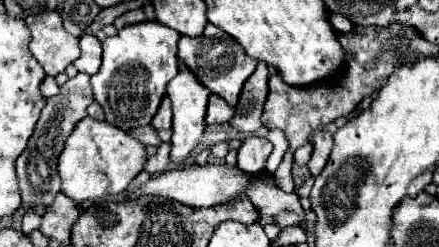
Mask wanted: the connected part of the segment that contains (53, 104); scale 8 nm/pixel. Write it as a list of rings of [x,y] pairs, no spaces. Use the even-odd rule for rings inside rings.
[[[78,72],[74,78],[70,78],[64,86],[60,86],[60,94],[46,100],[46,106],[42,108],[40,120],[36,122],[34,134],[30,136],[28,148],[18,156],[16,160],[16,172],[20,180],[20,192],[22,192],[22,204],[30,208],[32,204],[48,206],[54,196],[60,190],[60,176],[58,176],[58,156],[64,150],[66,138],[74,130],[74,126],[86,116],[86,108],[94,102],[94,94],[90,90],[90,76]]]

